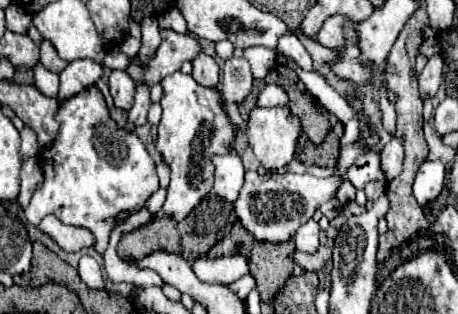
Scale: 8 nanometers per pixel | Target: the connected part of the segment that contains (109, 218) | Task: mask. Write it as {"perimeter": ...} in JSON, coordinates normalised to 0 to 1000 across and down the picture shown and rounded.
{"perimeter":[[[210,271],[131,322],[122,385],[131,398],[122,449],[79,494],[96,576],[57,659],[57,697],[83,717],[96,685],[114,678],[144,717],[188,723],[210,755],[205,793],[227,806],[258,685],[306,666],[345,602],[341,525],[301,430],[253,398]]]}

